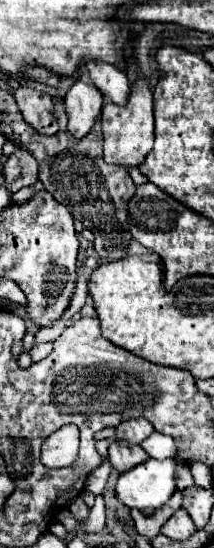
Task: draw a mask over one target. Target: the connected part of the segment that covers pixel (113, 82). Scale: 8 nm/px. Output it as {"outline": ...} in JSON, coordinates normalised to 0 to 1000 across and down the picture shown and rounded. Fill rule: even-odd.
{"outline":[[[411,111],[402,126],[439,148],[439,155],[542,192],[589,192],[607,177],[607,148],[589,133],[533,119],[486,111]]]}

